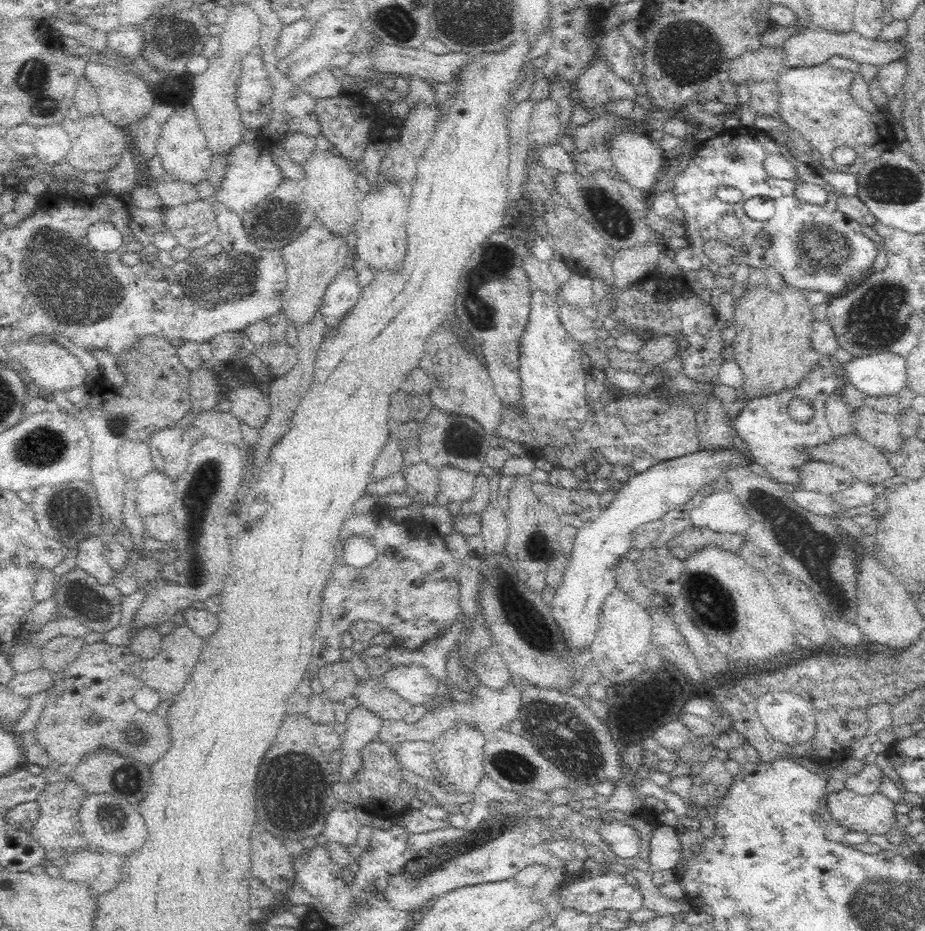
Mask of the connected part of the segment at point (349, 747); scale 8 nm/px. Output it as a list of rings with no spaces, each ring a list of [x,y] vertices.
[[[362,704],[356,706],[348,713],[347,719],[344,722],[346,725],[345,735],[341,736],[344,760],[342,760],[342,764],[338,764],[338,776],[340,780],[348,782],[348,784],[355,776],[357,776],[358,780],[358,772],[360,772],[363,766],[360,750],[362,750],[368,742],[375,740],[376,733],[381,729],[382,722],[383,720],[376,716],[376,713],[370,711],[368,707],[364,707]]]

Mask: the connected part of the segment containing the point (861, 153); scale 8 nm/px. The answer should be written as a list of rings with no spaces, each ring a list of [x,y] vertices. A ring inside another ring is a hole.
[[[826,63],[816,66],[801,66],[798,68],[785,69],[776,81],[779,91],[779,111],[776,116],[783,124],[790,127],[792,131],[800,133],[811,148],[821,156],[821,162],[834,172],[856,174],[868,161],[877,159],[884,151],[892,150],[898,146],[898,141],[893,137],[889,122],[880,119],[870,112],[866,112],[858,105],[850,94],[851,84],[855,81],[854,73],[849,69],[837,69]],[[838,146],[850,146],[856,150],[856,162],[852,166],[838,166],[830,158],[832,150]]]

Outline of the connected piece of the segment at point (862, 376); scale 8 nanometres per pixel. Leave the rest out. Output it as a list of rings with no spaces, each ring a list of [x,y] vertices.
[[[896,353],[854,357],[844,366],[850,384],[865,396],[898,395],[907,384],[906,360]]]

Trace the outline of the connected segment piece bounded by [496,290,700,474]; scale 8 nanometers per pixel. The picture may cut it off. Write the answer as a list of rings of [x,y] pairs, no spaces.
[[[542,290],[532,291],[530,304],[530,320],[522,334],[519,350],[521,404],[525,407],[525,413],[511,412],[504,407],[502,419],[496,427],[497,436],[544,450],[543,458],[554,466],[573,470],[576,464],[585,462],[588,474],[594,474],[598,470],[598,462],[592,455],[596,450],[605,457],[607,464],[629,465],[638,473],[655,464],[700,450],[696,413],[691,408],[676,406],[645,395],[624,396],[608,401],[605,405],[601,405],[597,399],[587,402],[587,398],[584,398],[585,375],[581,367],[579,347],[572,343],[572,338],[565,333],[564,326],[561,326],[554,297]]]

